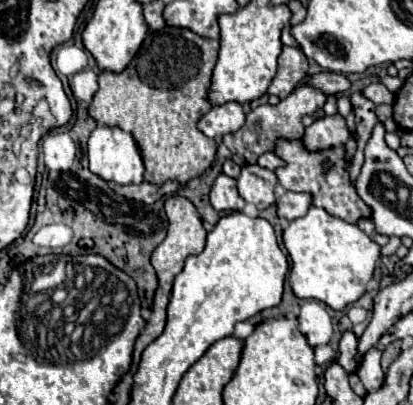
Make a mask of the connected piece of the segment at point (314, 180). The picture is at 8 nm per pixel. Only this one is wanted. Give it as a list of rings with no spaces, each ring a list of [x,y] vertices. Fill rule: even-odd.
[[[292,138],[292,140],[276,140],[274,152],[286,162],[284,168],[276,168],[276,176],[278,182],[292,192],[306,192],[312,196],[312,204],[314,206],[322,206],[328,214],[348,222],[348,224],[356,224],[360,218],[370,218],[372,216],[372,208],[368,208],[368,204],[364,204],[364,200],[360,200],[354,184],[350,182],[350,174],[346,170],[346,148],[328,148],[328,150],[320,150],[320,152],[308,152],[302,144],[300,138]]]

